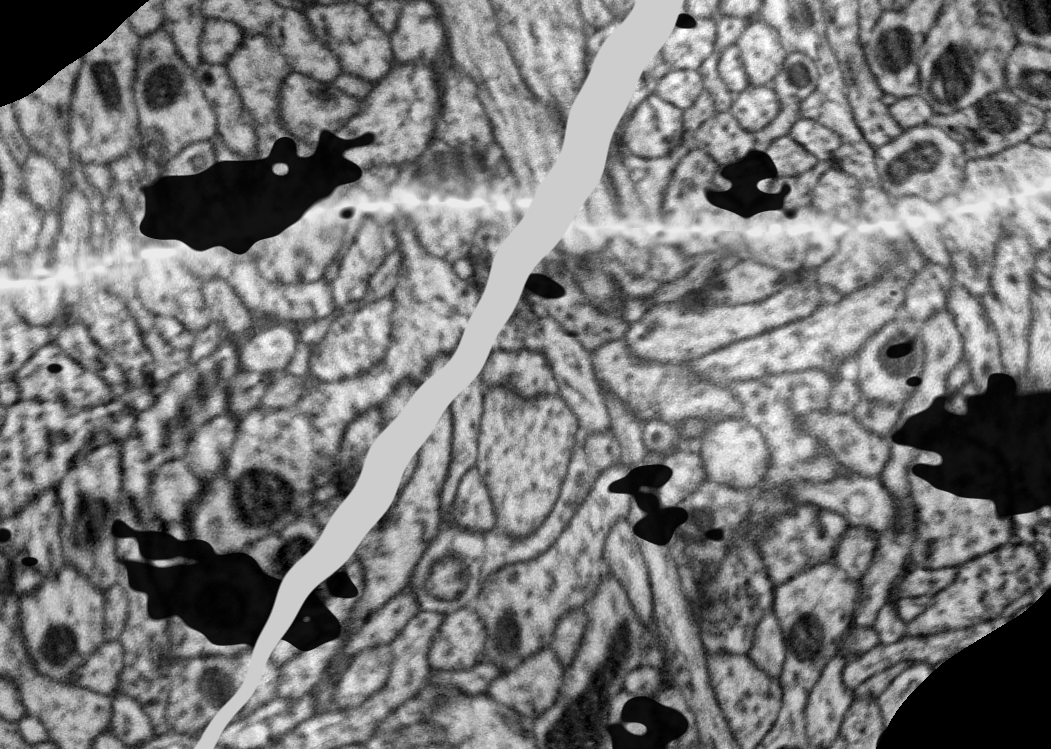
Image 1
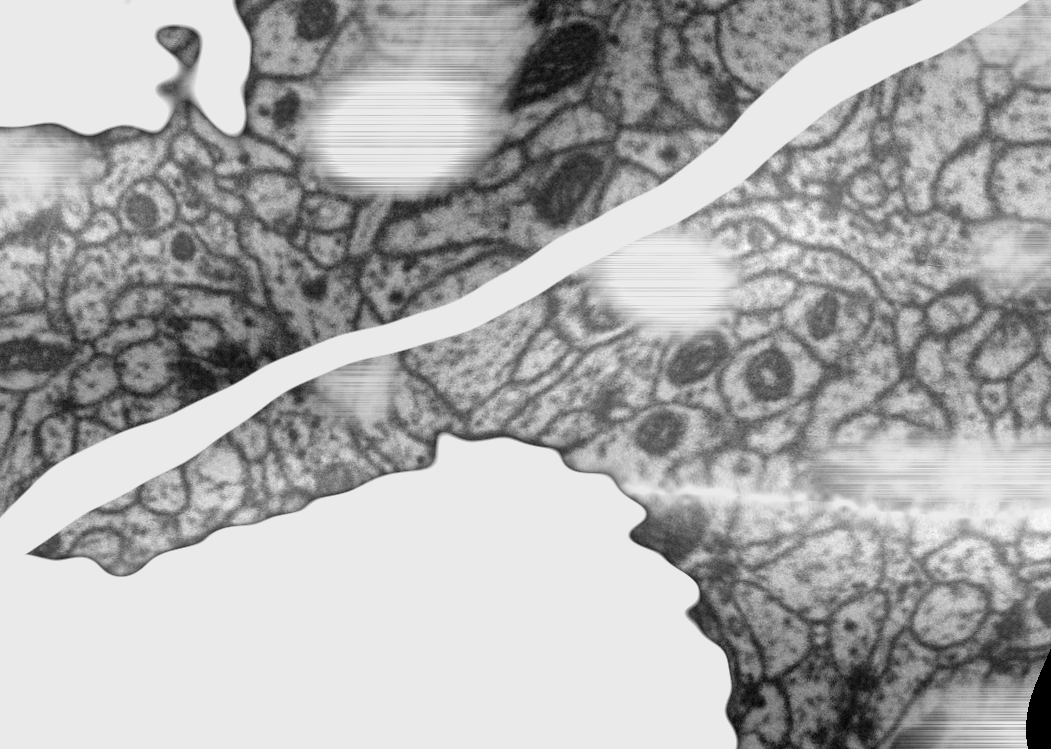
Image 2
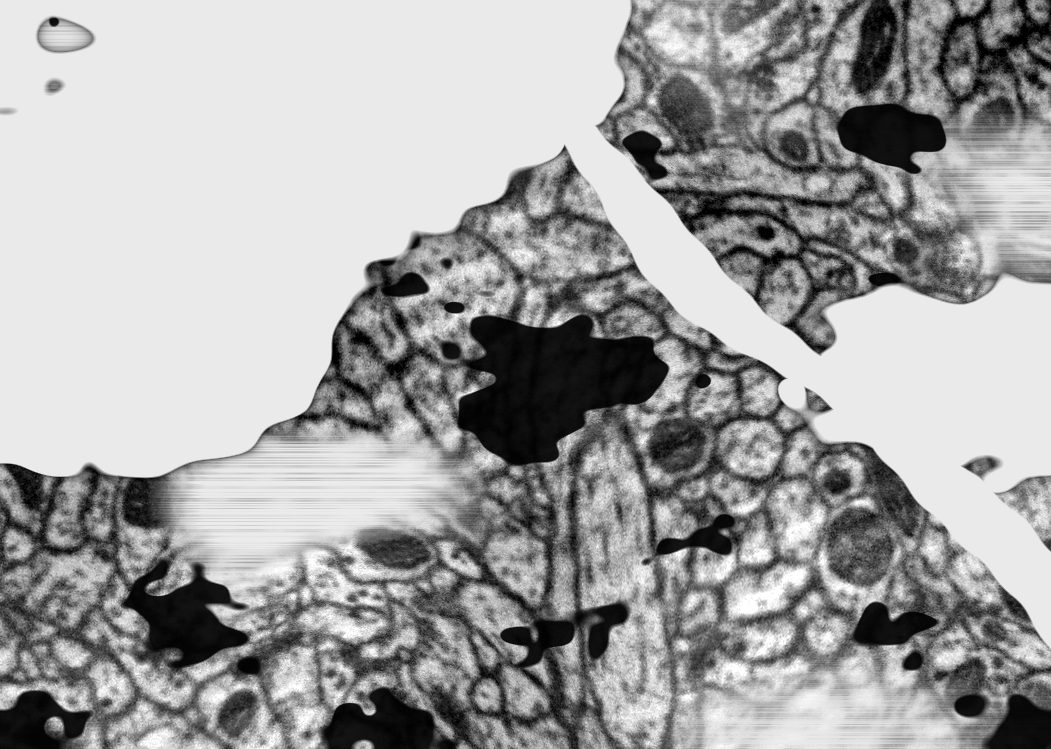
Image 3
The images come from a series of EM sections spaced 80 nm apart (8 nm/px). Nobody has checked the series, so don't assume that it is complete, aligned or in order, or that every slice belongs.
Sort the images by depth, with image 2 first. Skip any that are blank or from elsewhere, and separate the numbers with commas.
2, 1, 3

